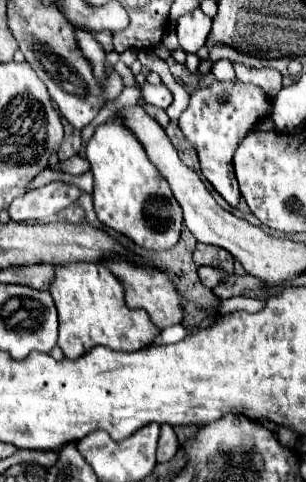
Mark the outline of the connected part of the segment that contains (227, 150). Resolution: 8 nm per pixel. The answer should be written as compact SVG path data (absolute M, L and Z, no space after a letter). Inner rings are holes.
M216 81L208 89L198 89L190 95L188 109L180 115L180 129L190 145L196 149L200 159L202 175L212 183L212 187L228 201L228 205L236 207L240 199L238 181L232 167L232 155L240 143L248 135L248 131L270 113L270 99L264 91L250 83L220 83ZM222 95L226 99L222 101Z

